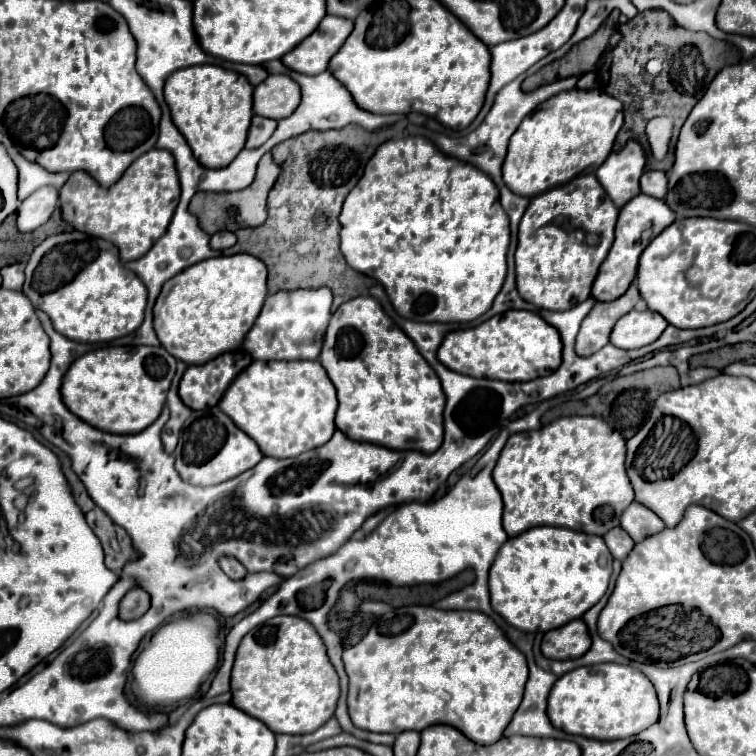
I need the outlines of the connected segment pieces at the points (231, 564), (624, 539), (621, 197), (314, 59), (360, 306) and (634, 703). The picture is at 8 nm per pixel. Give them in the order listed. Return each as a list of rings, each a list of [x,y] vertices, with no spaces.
[[[231,555],[219,557],[219,567],[221,567],[231,579],[241,579],[241,577],[245,577],[245,573],[247,573],[247,569],[243,567],[243,563],[237,561],[237,559],[231,557]]]
[[[615,527],[615,529],[607,531],[607,533],[603,535],[603,539],[605,539],[611,555],[613,555],[615,559],[621,559],[621,561],[629,555],[629,551],[631,551],[633,545],[635,545],[633,539],[629,537],[629,533],[623,531],[621,527]]]
[[[629,141],[623,149],[613,151],[611,157],[597,169],[597,179],[617,207],[623,207],[641,193],[639,177],[645,171],[645,151],[639,141]]]
[[[327,15],[315,33],[303,39],[291,53],[287,53],[281,61],[297,73],[317,75],[329,69],[331,57],[343,47],[345,39],[353,31],[353,21],[345,17],[331,17]]]
[[[361,295],[349,299],[333,313],[319,361],[337,389],[339,409],[335,415],[335,425],[349,439],[367,441],[397,451],[419,447],[423,453],[433,453],[441,447],[445,409],[445,393],[441,381],[431,365],[423,361],[423,355],[415,349],[415,343],[391,321],[375,297]]]
[[[601,663],[559,677],[549,693],[547,715],[557,729],[589,739],[625,739],[659,719],[659,699],[647,675],[631,665]]]

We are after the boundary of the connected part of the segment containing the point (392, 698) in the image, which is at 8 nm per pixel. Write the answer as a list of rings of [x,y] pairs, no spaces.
[[[425,605],[401,607],[379,617],[379,623],[357,645],[345,649],[343,663],[349,675],[347,703],[355,727],[397,735],[407,729],[423,731],[429,725],[443,723],[481,745],[499,741],[521,703],[529,677],[525,655],[491,617],[479,611],[445,611]]]

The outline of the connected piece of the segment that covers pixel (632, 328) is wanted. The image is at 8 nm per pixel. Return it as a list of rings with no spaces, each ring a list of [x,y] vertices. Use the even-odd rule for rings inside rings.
[[[635,311],[625,313],[611,331],[611,343],[619,349],[639,349],[655,341],[667,327],[663,315],[657,311]]]

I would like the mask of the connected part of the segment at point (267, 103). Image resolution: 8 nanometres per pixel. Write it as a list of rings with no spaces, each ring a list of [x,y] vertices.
[[[269,75],[255,87],[253,111],[269,119],[289,117],[301,101],[301,89],[289,75]]]

